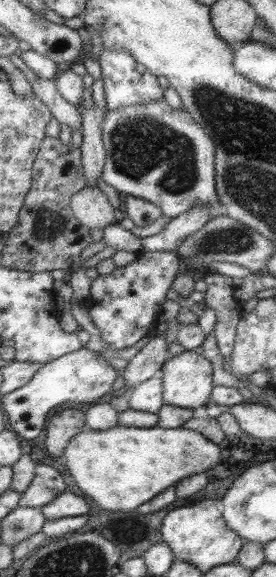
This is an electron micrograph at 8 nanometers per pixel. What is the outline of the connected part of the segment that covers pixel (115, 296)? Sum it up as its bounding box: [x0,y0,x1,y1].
[87,251,179,350]

